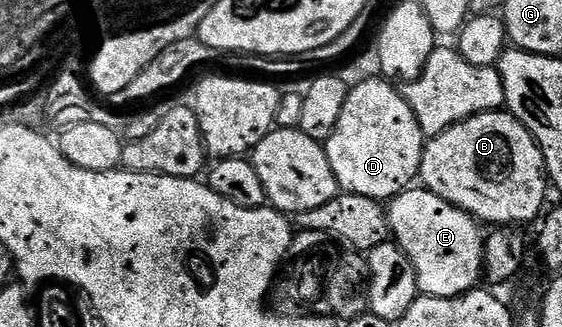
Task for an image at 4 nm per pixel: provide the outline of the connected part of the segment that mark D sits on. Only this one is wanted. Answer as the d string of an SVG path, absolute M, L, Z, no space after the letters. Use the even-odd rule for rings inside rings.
M381 76L376 77L350 89L347 104L343 104L343 116L339 116L335 132L331 132L331 136L323 145L327 160L337 177L337 185L344 193L392 200L402 190L410 189L420 175L421 157L425 151L427 136L419 128L419 120L415 120L415 112L411 112L404 93L392 81Z

